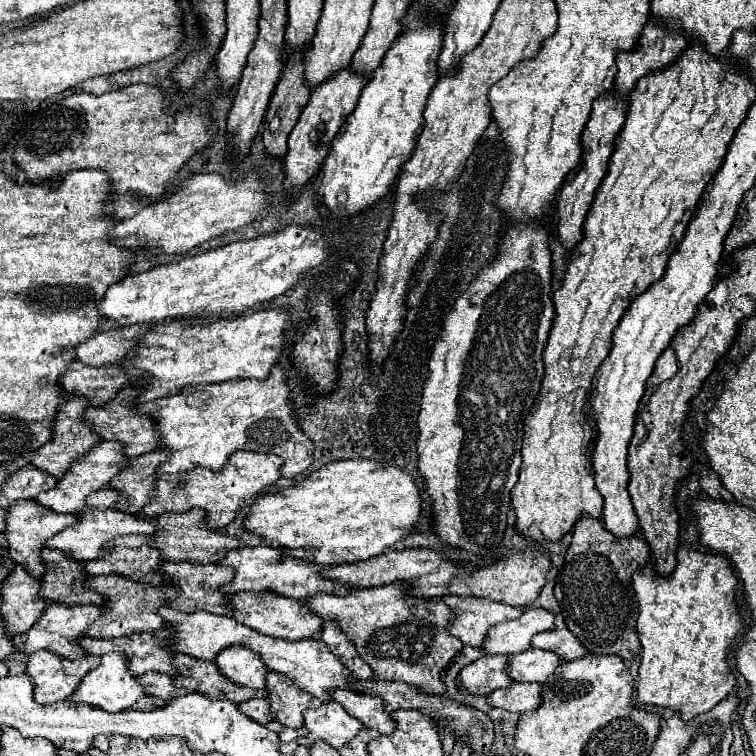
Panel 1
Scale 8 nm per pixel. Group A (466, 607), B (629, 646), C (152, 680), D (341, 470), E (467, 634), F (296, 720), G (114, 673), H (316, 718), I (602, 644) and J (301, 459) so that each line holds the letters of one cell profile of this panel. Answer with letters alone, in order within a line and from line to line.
A E
B I
C
D
F
G
H
J

